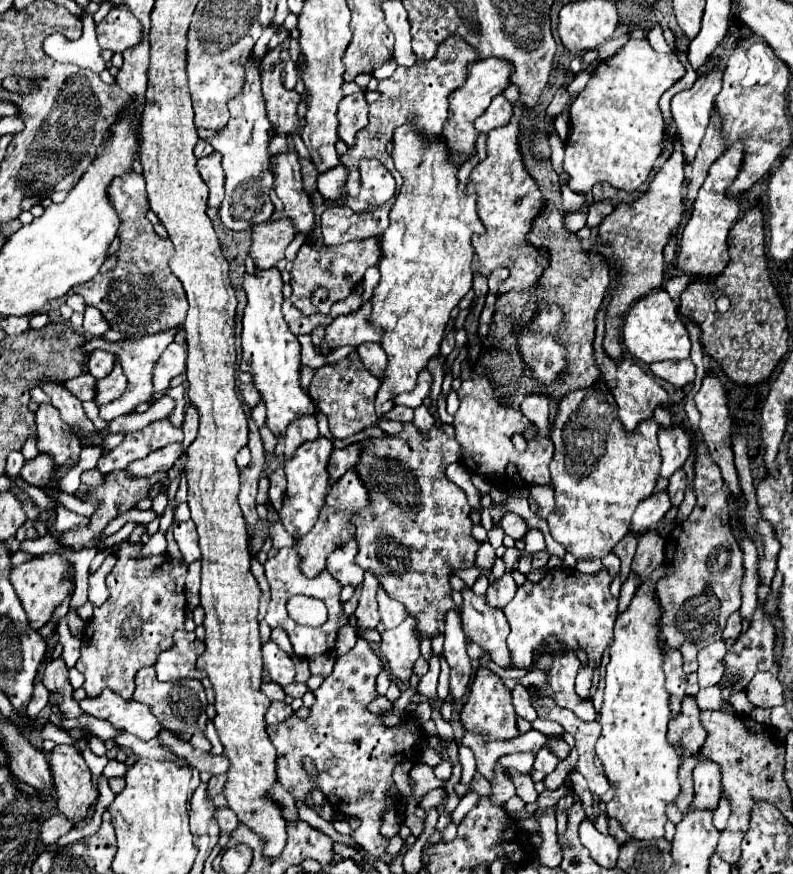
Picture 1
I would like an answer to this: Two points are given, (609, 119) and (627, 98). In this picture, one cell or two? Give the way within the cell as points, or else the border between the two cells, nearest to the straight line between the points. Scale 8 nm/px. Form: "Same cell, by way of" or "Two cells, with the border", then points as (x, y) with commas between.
Same cell, by way of (627, 116)

